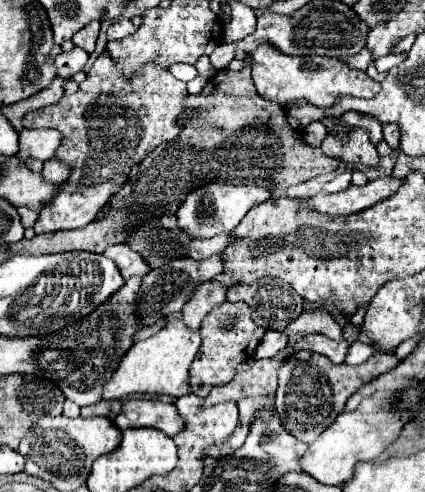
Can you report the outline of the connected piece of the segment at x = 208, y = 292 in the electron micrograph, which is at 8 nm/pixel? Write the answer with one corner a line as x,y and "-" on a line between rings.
217,282
199,284
199,288
193,292
191,300
183,306
181,318
183,318
185,326
197,330
197,328
201,326
203,318
205,318
215,306
223,304
225,292
227,292
227,288
225,288
223,284
217,284

